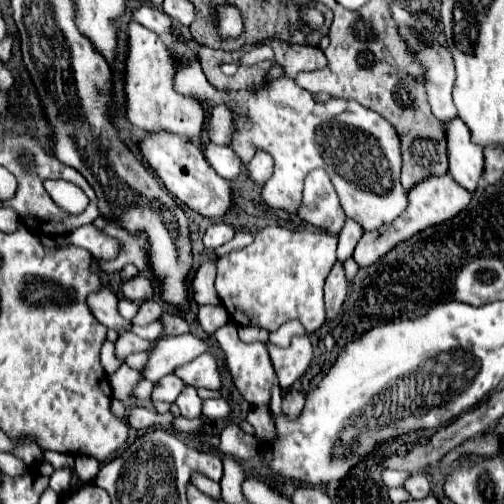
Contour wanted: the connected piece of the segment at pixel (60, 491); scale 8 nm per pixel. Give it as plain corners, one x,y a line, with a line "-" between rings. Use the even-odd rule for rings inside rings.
54,470
54,474
50,476
50,488
58,496
68,494
68,490
70,490
70,476
72,476
72,470

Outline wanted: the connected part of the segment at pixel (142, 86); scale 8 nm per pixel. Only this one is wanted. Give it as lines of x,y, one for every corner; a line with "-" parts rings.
128,22
128,54
124,60
124,100
126,100
126,118
134,128
140,130
170,130
184,138
198,138
206,118
204,108
192,100
174,92
172,80
178,70
168,46
148,28
138,22

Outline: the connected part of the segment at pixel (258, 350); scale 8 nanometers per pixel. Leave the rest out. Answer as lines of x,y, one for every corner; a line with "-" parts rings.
234,324
222,326
214,336
216,336
220,348
222,348
224,354
226,354
226,362
230,362
228,370
230,370
232,380
234,380
236,388
240,390
242,398
248,400
252,406
268,406
268,404
270,404
270,392
272,392
272,388
274,388
274,384
276,384
276,372
274,372
274,368
272,368
272,364
270,364
266,346
264,346
262,342
244,344
244,342
238,338
238,332
236,332
236,326
234,326

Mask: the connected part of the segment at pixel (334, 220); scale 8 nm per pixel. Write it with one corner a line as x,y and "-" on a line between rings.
312,170
305,178
303,199
296,216
320,230
338,234
346,214
324,170

